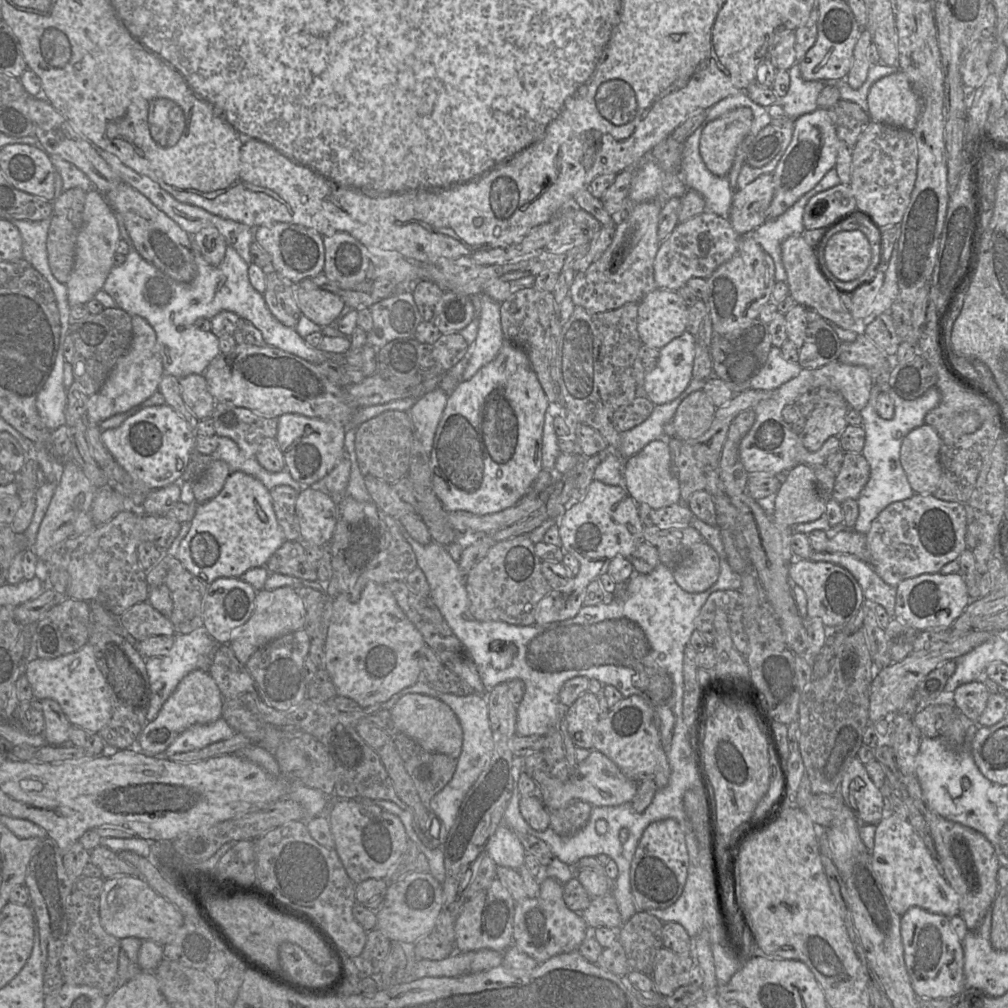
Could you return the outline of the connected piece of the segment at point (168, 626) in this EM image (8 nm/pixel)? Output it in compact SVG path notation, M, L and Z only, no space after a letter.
M148 602L133 605L118 619L136 641L142 641L152 636L174 636L176 634L169 618Z

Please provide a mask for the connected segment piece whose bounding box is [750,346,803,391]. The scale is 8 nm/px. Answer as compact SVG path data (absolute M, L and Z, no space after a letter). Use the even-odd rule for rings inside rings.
M772 346L768 358L750 383L750 389L772 391L797 377L803 368L798 362L787 361L781 348Z

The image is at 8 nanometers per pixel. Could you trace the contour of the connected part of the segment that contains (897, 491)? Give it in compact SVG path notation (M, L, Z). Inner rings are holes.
M873 385L868 404L860 411L866 435L861 453L869 463L870 477L857 499L859 515L853 529L865 535L869 532L872 521L887 506L911 498L915 494L900 461L900 448L904 437L913 429L922 426L926 414L940 402L940 392L936 386L914 400L905 400L890 389L888 394L894 403L894 416L892 419L884 419L876 411L877 398L881 392L878 385Z

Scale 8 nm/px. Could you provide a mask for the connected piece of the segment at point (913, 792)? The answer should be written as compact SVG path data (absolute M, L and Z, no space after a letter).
M915 775L903 776L902 783L906 786L916 807L924 815L930 828L936 849L936 859L939 862L942 874L959 895L959 915L965 921L968 930L975 930L983 921L999 892L997 873L1000 863L995 849L980 832L950 821L934 812L929 807Z

